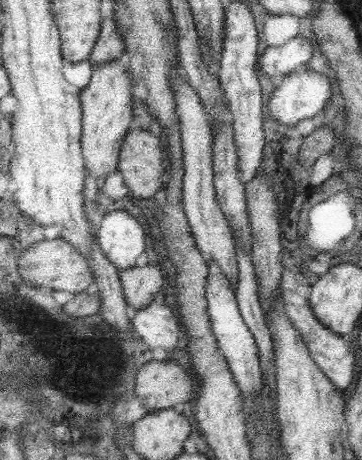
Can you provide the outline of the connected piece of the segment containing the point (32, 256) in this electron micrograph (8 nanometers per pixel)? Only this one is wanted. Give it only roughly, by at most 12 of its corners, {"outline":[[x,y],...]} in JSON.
{"outline":[[60,239],[16,261],[24,283],[72,295],[93,288],[86,258]]}

